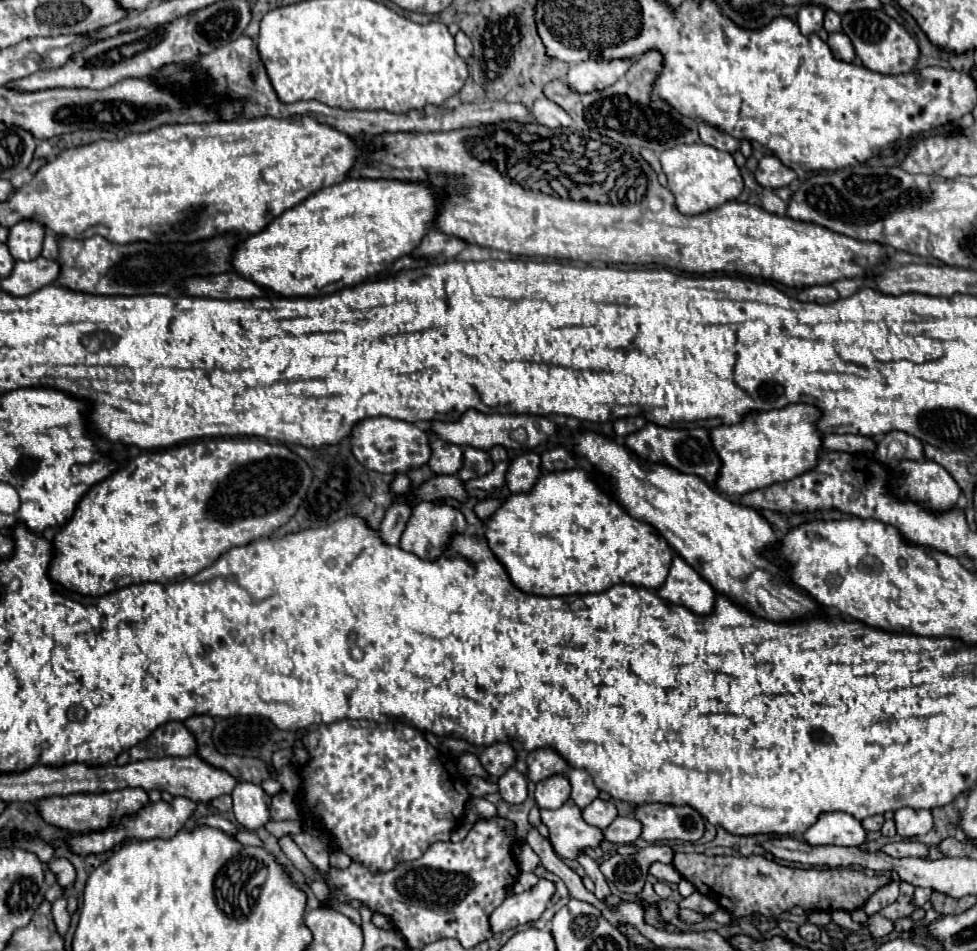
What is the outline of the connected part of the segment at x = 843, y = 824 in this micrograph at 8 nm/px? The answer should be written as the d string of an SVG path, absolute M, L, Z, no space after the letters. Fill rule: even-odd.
M820 813L816 825L806 829L804 841L808 845L858 847L866 841L866 831L862 823L848 817L848 813Z

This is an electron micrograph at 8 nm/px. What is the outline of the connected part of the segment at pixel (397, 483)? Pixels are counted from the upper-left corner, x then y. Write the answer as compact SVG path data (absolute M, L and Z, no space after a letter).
M396 475L396 479L390 483L390 489L392 489L392 493L396 493L396 495L402 495L402 493L406 493L408 489L410 489L410 479L408 479L408 475Z

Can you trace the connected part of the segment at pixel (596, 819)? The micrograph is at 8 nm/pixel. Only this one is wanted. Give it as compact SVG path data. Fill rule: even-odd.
M596 799L582 809L584 821L598 829L606 829L616 819L616 815L618 815L616 807L610 801L602 801L602 799Z

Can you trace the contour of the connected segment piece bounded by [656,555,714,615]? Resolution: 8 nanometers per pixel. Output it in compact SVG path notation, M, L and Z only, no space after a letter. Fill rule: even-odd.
M680 555L672 559L668 577L656 593L698 615L708 615L714 609L714 589Z

